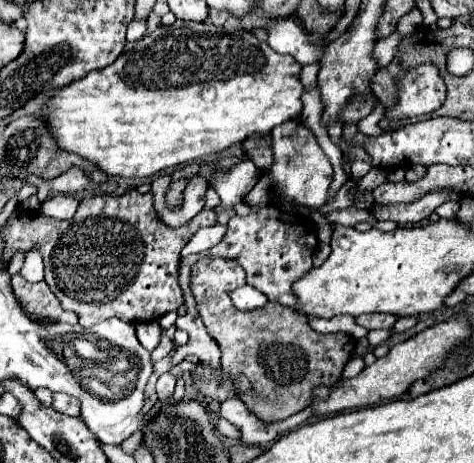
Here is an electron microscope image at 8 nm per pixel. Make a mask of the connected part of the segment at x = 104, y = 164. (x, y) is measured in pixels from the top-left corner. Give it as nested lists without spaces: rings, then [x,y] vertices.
[[[176,21],[170,27],[158,27],[154,33],[144,35],[140,41],[136,41],[130,51],[124,51],[112,65],[100,71],[88,73],[84,79],[78,79],[70,83],[68,87],[62,87],[40,111],[40,115],[50,123],[52,135],[56,137],[56,143],[60,149],[78,153],[84,159],[90,159],[98,165],[98,169],[106,171],[114,177],[150,177],[162,169],[176,167],[180,163],[196,161],[204,155],[212,155],[218,151],[224,151],[236,143],[244,143],[252,135],[268,135],[276,125],[296,119],[302,115],[302,93],[306,87],[300,81],[300,69],[302,65],[292,59],[292,55],[278,55],[270,49],[268,43],[258,41],[252,33],[246,33],[242,29],[230,29],[230,27],[216,27],[212,23],[188,23],[188,21]]]

